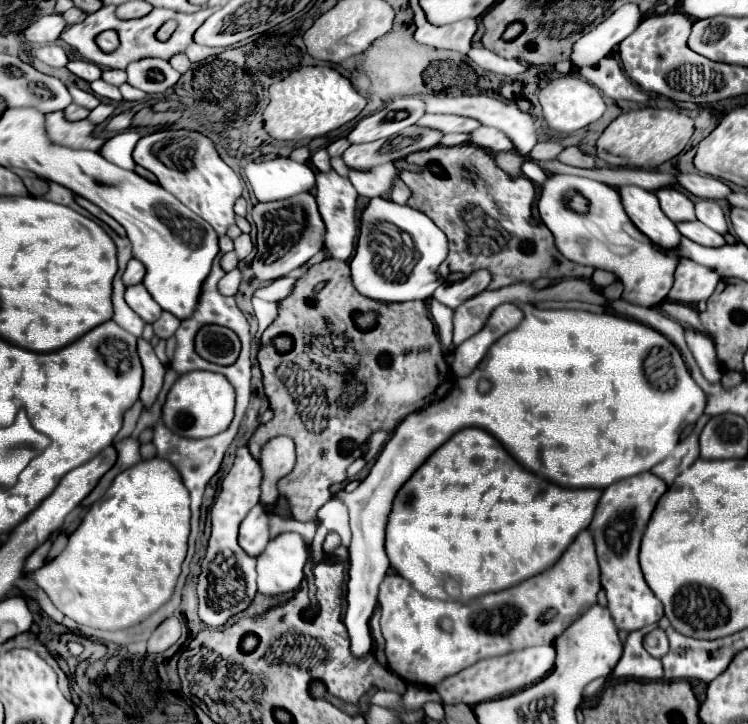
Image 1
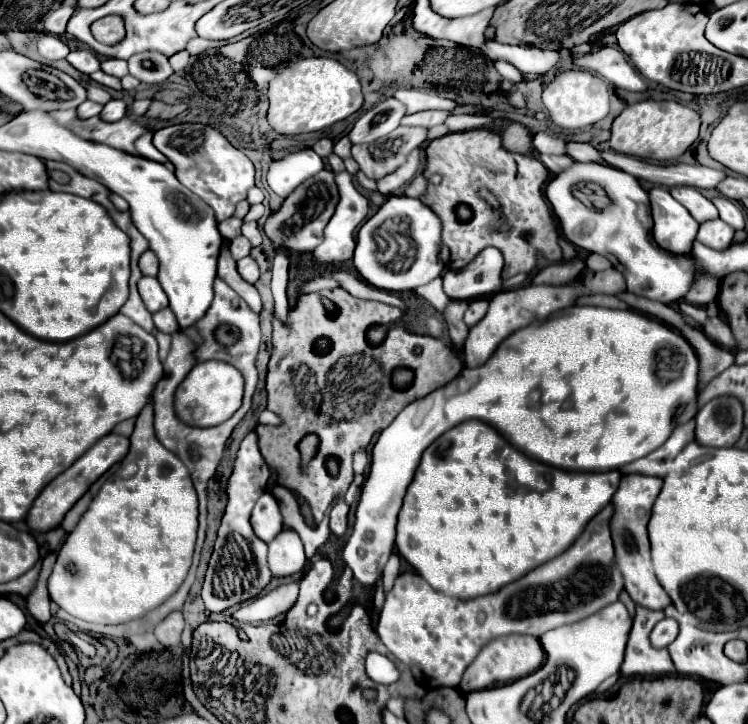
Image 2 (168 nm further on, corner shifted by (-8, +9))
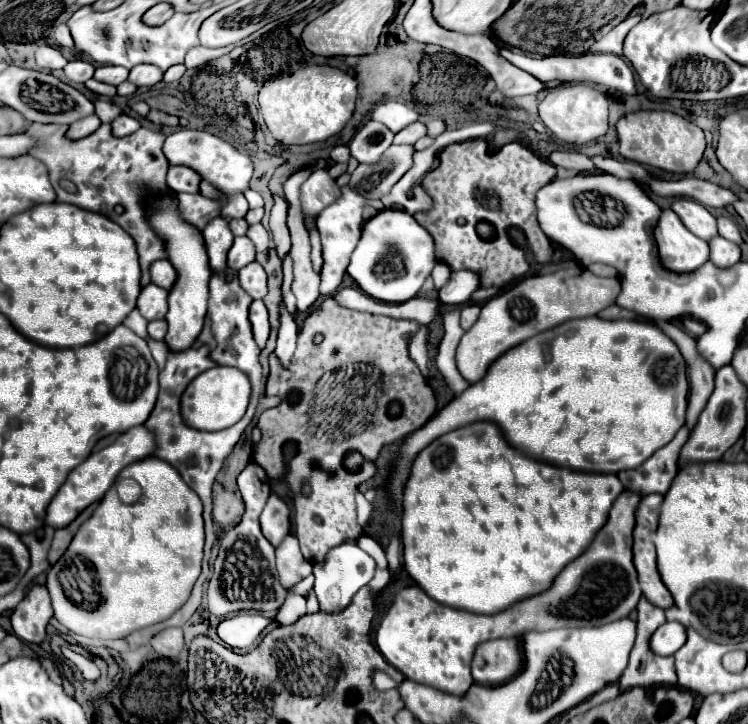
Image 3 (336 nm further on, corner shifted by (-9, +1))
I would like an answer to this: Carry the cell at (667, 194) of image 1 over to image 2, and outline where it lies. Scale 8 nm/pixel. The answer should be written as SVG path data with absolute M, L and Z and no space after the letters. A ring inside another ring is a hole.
M681 185L681 187L671 187L669 191L693 215L693 219L697 219L699 223L709 221L709 219L717 219L715 205L707 197L703 197L699 189Z

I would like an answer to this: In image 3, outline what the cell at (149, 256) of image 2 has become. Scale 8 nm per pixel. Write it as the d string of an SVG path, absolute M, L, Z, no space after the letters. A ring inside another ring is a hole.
M166 259L164 261L156 261L150 267L150 277L152 277L152 283L156 283L158 287L172 289L172 285L176 283L176 269Z

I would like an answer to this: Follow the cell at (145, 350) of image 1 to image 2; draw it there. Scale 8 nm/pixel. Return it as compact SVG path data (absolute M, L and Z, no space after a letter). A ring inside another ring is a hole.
M153 399L137 417L135 431L131 435L131 449L125 461L139 463L139 471L129 479L107 479L103 483L101 491L91 501L77 527L63 543L57 563L47 581L49 595L61 609L91 623L127 623L157 609L185 581L195 549L197 495L189 479L189 471L183 467L183 461L173 451L167 451L155 437Z

